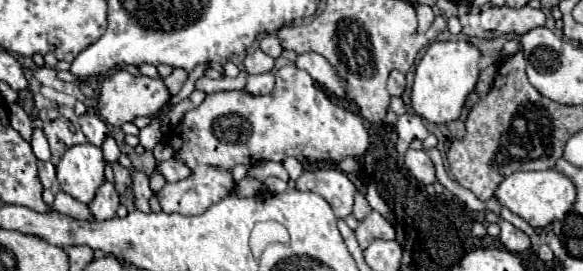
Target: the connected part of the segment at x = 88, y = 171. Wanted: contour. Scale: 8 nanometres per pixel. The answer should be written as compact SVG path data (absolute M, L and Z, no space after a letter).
M91 144L71 146L57 164L57 180L61 184L61 190L79 202L89 204L105 180L103 166L105 158L101 154L101 148Z

